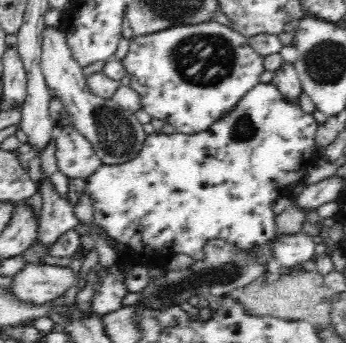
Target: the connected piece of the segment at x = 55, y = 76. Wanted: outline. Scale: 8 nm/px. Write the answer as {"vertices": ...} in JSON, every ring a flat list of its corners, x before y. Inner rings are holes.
{"vertices":[[44,27,42,32,41,70,51,91,63,103,75,128,89,140,102,165,124,164,141,152,147,134,135,113,121,108,115,101,95,95,88,87,83,67,73,58,66,34,57,27]]}

